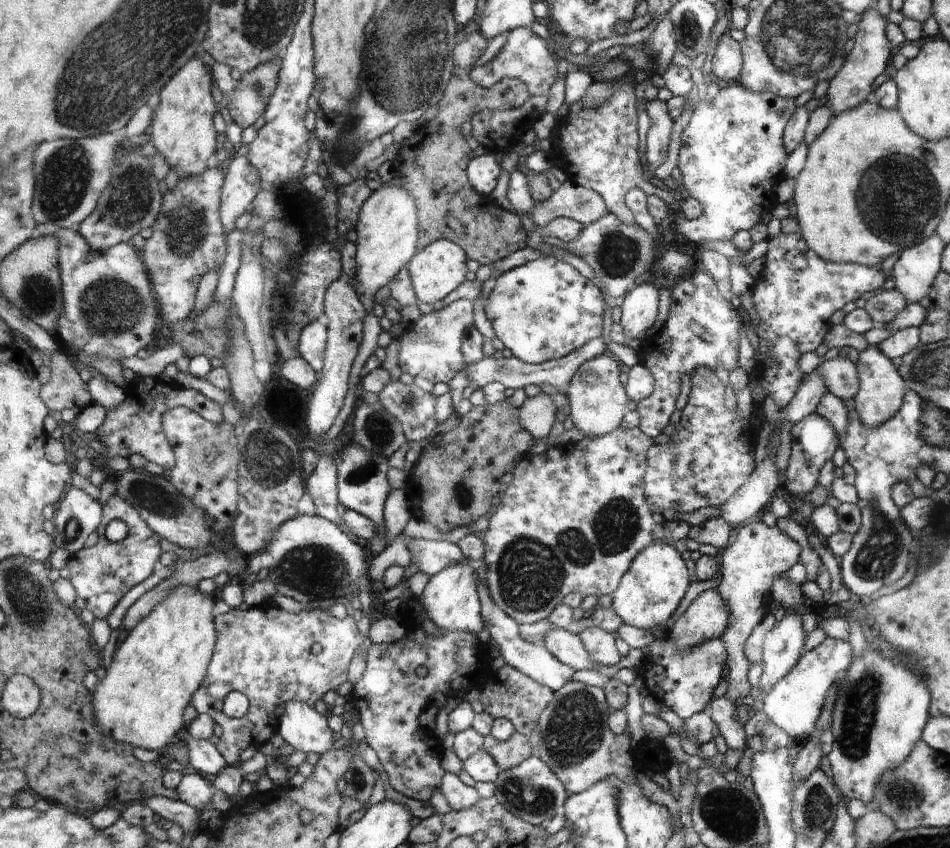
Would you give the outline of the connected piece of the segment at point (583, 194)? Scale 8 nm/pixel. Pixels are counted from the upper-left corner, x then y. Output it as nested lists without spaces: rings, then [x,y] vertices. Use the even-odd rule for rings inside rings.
[[[563,182],[547,202],[535,206],[533,218],[539,228],[545,228],[551,220],[559,216],[575,220],[581,226],[585,226],[597,222],[605,214],[609,212],[603,204],[603,198],[597,192],[573,186],[571,182]]]

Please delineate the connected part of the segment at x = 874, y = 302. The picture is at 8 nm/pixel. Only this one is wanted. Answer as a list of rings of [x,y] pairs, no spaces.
[[[897,288],[883,290],[881,294],[871,296],[865,302],[865,312],[873,324],[873,330],[881,330],[881,326],[885,326],[893,316],[897,316],[907,304],[909,302],[905,294],[899,292]]]

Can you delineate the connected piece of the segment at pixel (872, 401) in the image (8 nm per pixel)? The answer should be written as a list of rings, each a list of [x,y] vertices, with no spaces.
[[[867,344],[865,350],[855,354],[855,370],[859,374],[859,392],[855,392],[853,402],[855,408],[859,410],[859,416],[863,418],[863,422],[867,424],[881,424],[885,420],[891,420],[891,416],[895,416],[895,412],[899,412],[899,408],[903,406],[903,382],[899,378],[899,370],[895,370],[887,358],[887,354],[883,354],[883,350],[879,350],[879,346],[875,344]]]

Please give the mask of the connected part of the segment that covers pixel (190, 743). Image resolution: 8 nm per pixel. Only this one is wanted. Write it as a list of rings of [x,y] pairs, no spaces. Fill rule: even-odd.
[[[187,738],[185,740],[187,754],[189,754],[189,764],[193,766],[195,772],[201,772],[203,776],[215,776],[227,766],[225,758],[217,750],[217,740],[199,740],[199,738]]]

